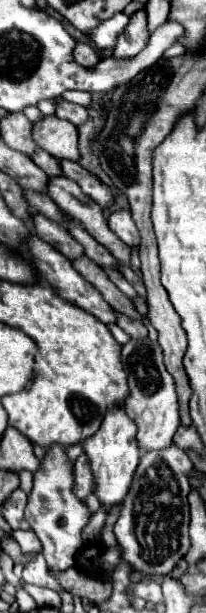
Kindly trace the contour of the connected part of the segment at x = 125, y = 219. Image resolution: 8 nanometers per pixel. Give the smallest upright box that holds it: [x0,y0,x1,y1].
[108,210,140,248]

